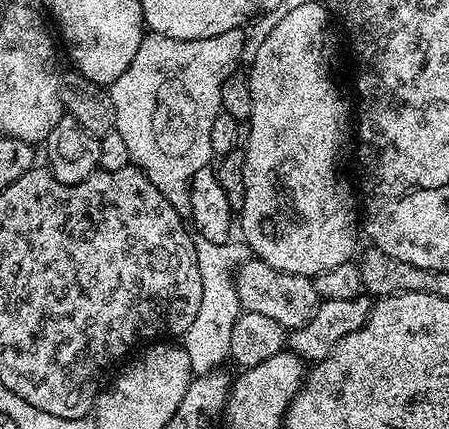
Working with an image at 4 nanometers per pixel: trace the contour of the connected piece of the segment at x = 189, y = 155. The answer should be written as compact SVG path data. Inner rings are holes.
M242 28L227 29L227 33L219 33L219 37L207 37L199 41L179 41L168 39L162 35L146 34L141 40L135 58L123 74L114 83L108 84L107 90L111 101L115 101L115 130L127 145L129 162L137 170L143 172L171 201L171 205L183 217L189 214L189 190L193 184L195 173L209 167L213 158L211 149L211 125L215 117L221 114L221 90L227 77L238 70L237 62L245 51L245 34Z

